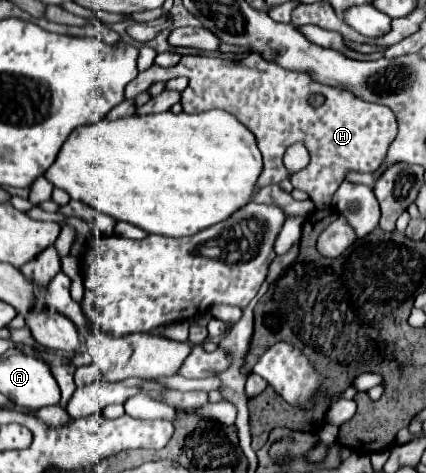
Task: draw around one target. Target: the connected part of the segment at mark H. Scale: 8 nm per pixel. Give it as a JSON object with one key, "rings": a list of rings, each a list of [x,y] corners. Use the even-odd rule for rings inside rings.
{"rings":[[[248,53],[238,61],[206,55],[184,55],[178,65],[168,69],[152,65],[150,69],[140,71],[138,77],[128,83],[126,99],[134,99],[156,81],[167,82],[178,75],[186,75],[190,79],[186,91],[182,91],[182,107],[186,113],[222,109],[232,113],[246,129],[254,133],[264,159],[258,187],[280,183],[288,175],[282,163],[284,151],[292,143],[304,143],[310,153],[310,163],[300,173],[290,175],[290,181],[294,189],[308,193],[308,197],[316,203],[316,209],[330,207],[332,195],[344,181],[346,171],[354,169],[360,173],[374,173],[396,135],[396,119],[388,107],[366,103],[354,93],[338,87],[314,83],[310,75],[278,67],[268,59],[262,59],[258,53]],[[312,95],[322,95],[324,103],[312,105]]]}

